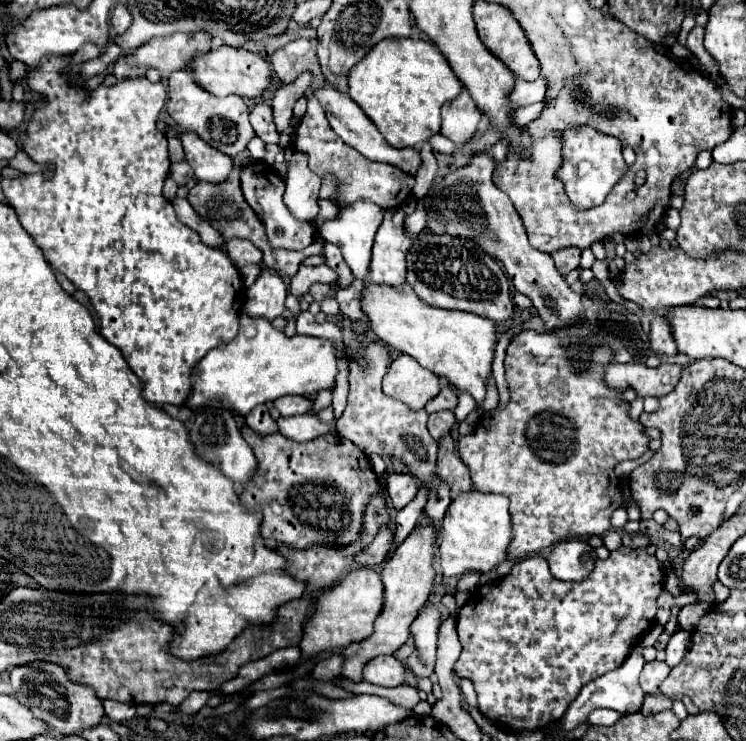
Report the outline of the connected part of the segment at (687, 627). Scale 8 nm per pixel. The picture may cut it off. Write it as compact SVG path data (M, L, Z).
M692 603L692 605L682 607L680 613L678 613L678 625L680 625L684 631L692 633L692 631L696 629L700 617L702 617L710 607L712 607L712 603Z

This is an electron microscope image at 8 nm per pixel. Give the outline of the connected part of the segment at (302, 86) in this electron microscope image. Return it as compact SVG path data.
M300 73L300 77L288 85L282 85L274 99L272 99L272 109L274 109L274 123L278 133L282 133L284 129L290 127L292 121L292 107L296 103L296 99L300 99L304 95L304 91L312 85L312 73Z

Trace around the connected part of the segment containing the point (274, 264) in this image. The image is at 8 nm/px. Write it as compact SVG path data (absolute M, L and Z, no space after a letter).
M248 151L240 153L234 157L234 173L222 183L222 185L210 185L210 183L196 183L190 193L188 193L188 201L190 205L196 209L196 213L206 219L220 235L224 241L230 241L230 239L250 239L252 243L256 243L262 253L264 253L264 267L268 269L274 269L276 273L282 269L284 271L284 261L286 261L286 251L284 249L272 249L268 247L268 239L266 239L266 233L264 233L264 225L262 221L256 217L256 213L252 211L252 207L244 201L244 195L242 195L242 189L240 189L240 169L248 163L252 163L254 159L250 157Z

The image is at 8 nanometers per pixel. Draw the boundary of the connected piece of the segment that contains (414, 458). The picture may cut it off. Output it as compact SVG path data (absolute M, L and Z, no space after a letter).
M366 341L366 347L356 353L356 357L350 361L350 393L348 393L348 405L340 419L336 421L336 431L350 439L358 449L362 449L366 455L378 453L378 455L390 455L400 459L404 465L410 467L412 475L416 475L422 483L428 483L434 487L430 489L428 503L424 511L430 515L434 521L434 527L440 529L442 517L452 503L450 499L450 489L446 483L438 481L434 477L434 465L436 465L436 455L438 455L438 445L430 437L426 429L428 413L426 409L414 411L408 409L402 401L396 401L394 397L388 397L382 393L382 377L386 375L386 369L390 365L390 351L382 341Z

